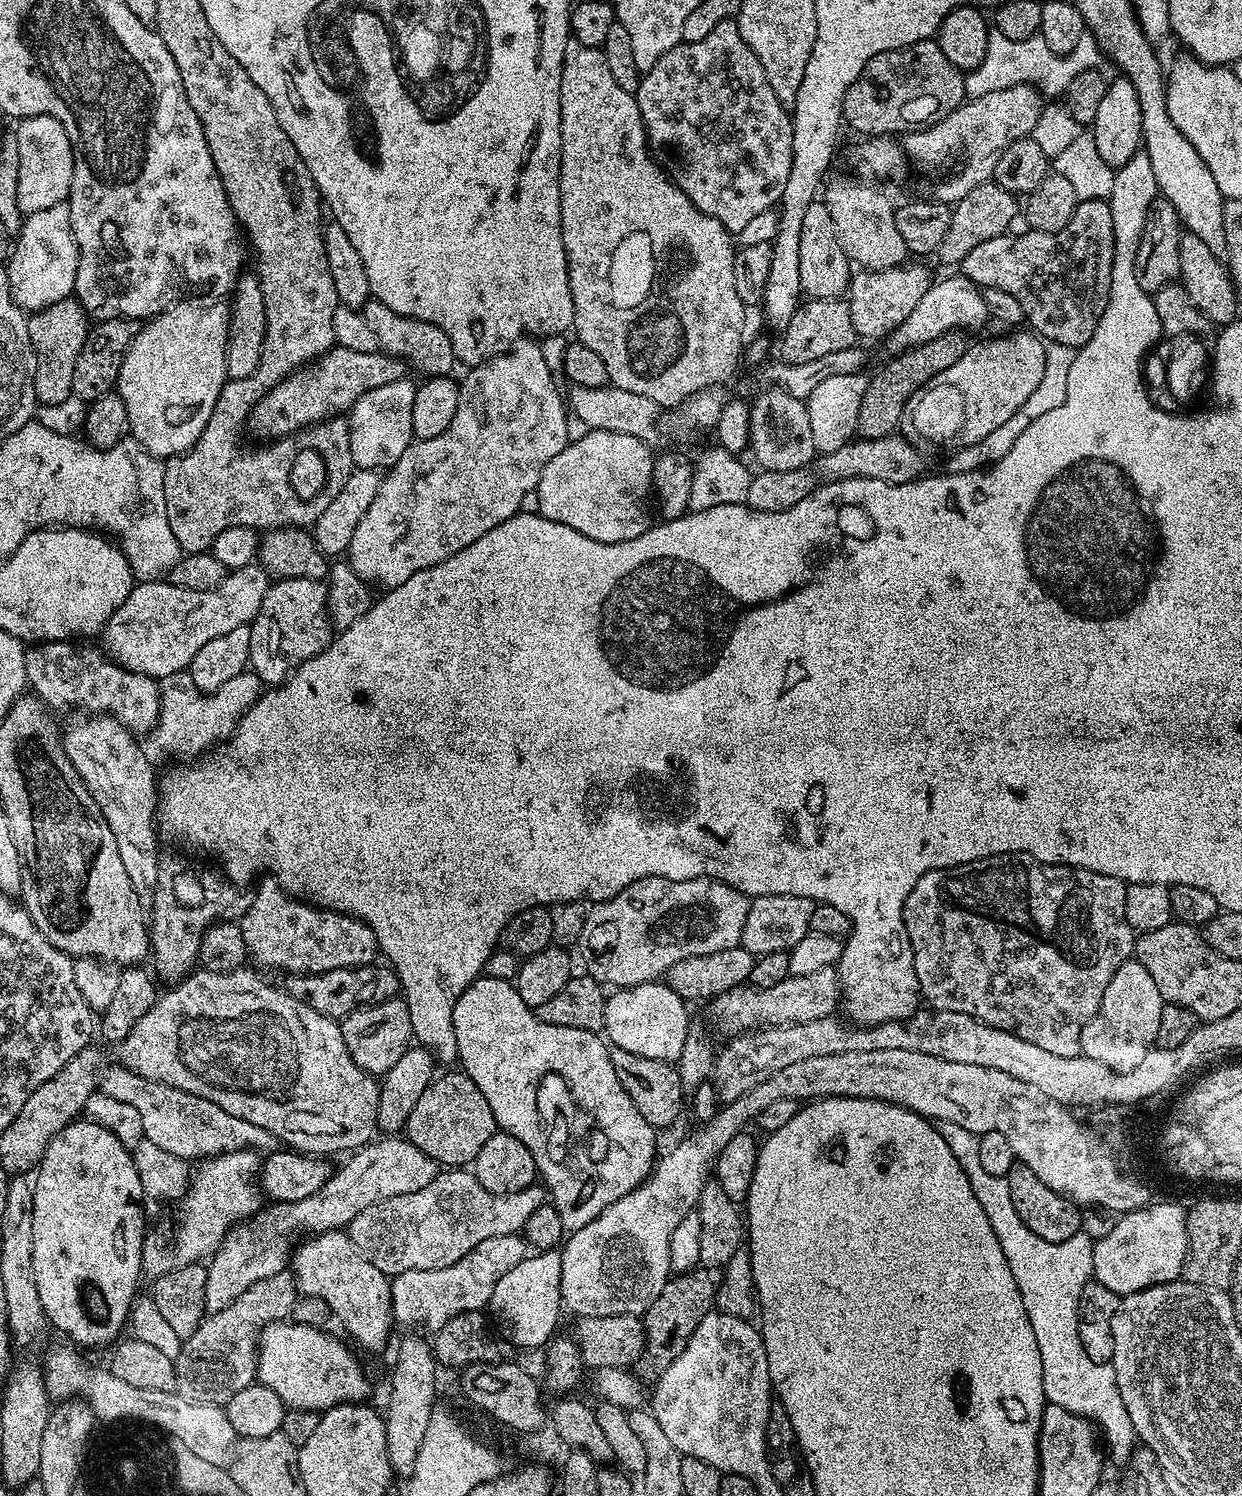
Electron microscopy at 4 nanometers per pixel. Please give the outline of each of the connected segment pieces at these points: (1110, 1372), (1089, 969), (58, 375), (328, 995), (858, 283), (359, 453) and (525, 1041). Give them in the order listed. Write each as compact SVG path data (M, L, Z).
M940 1124L939 1129L950 1150L954 1150L954 1158L958 1158L962 1170L966 1170L966 1178L970 1178L970 1186L974 1194L978 1194L978 1202L982 1202L982 1210L986 1210L994 1234L998 1234L1010 1274L1014 1274L1014 1282L1018 1282L1018 1294L1022 1294L1022 1306L1026 1306L1026 1318L1030 1318L1034 1338L1038 1338L1038 1354L1042 1354L1045 1401L1091 1420L1097 1429L1102 1430L1103 1443L1110 1449L1111 1463L1113 1460L1119 1466L1127 1465L1128 1457L1137 1447L1138 1437L1130 1422L1130 1414L1126 1414L1126 1402L1122 1402L1118 1390L1116 1369L1111 1363L1094 1362L1094 1358L1086 1354L1080 1337L1080 1299L1082 1290L1093 1279L1094 1242L1082 1231L1066 1238L1066 1242L1046 1242L1046 1238L1038 1238L1038 1234L1030 1231L1022 1218L1018 1218L1008 1193L1007 1176L986 1174L983 1169L978 1154L979 1135L953 1124Z
M1007 852L992 856L990 864L983 864L986 858L966 862L962 866L930 870L918 878L918 886L910 890L910 898L904 903L904 935L906 942L914 950L914 970L918 974L921 997L929 1009L954 1010L958 1014L970 1014L975 1020L994 1026L998 1030L1006 1030L1018 1038L1026 1038L1026 1042L1034 1042L1042 1050L1050 1054L1062 1054L1062 1058L1081 1055L1080 1039L1082 1030L1090 1018L1098 1010L1102 1002L1102 994L1106 994L1106 986L1110 986L1110 978L1126 962L1134 952L1134 933L1126 922L1126 890L1128 884L1118 878L1110 878L1106 874L1098 874L1085 868L1071 868L1065 864L1043 864L1035 860L1027 852Z
M74 298L54 302L54 306L46 306L42 311L33 312L28 316L28 333L36 351L34 390L40 404L62 402L72 395L74 365L78 362L78 354L89 331L90 317Z
M384 962L326 970L315 974L296 974L289 980L292 981L286 984L287 991L291 992L294 998L298 998L298 1002L310 1006L310 1010L318 1010L318 1014L326 1014L337 1022L343 1021L355 1008L395 1000L402 992L396 971Z
M905 262L896 268L877 272L860 270L853 275L848 284L846 299L850 322L854 322L857 337L883 341L894 329L902 326L902 322L906 322L907 316L914 311L914 306L918 306L922 294L926 294L929 284L934 280L934 276L920 264L923 263Z
M405 378L398 382L386 382L386 386L377 386L375 390L366 390L354 402L347 413L346 423L350 430L350 454L356 468L374 468L387 470L414 442L412 434L412 411L417 385Z
M487 974L481 975L480 979L475 980L460 995L458 1002L454 1002L452 1025L454 1026L459 1067L477 1084L483 1097L489 1102L496 1119L497 1129L509 1132L514 1138L518 1138L518 1142L522 1142L522 1146L526 1146L526 1150L530 1150L530 1154L534 1154L539 1179L550 1197L551 1204L558 1210L558 1218L562 1218L565 1233L571 1234L582 1230L582 1226L594 1222L594 1218L598 1218L598 1214L602 1214L602 1210L606 1210L614 1202L618 1202L618 1198L622 1198L627 1192L633 1192L639 1184L648 1179L648 1175L652 1173L658 1159L657 1129L652 1128L650 1122L646 1122L646 1118L642 1118L642 1114L638 1114L638 1106L634 1106L634 1102L630 1102L630 1094L626 1094L626 1090L622 1090L622 1082L618 1082L618 1074L614 1074L614 1062L610 1062L609 1045L597 1033L578 1030L570 1026L550 1026L546 1022L538 1020L535 1011L527 1008L522 1002L522 998L518 998L518 990L511 979Z

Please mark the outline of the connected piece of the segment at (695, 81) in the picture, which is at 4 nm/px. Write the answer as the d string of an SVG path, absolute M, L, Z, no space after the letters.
M735 19L718 22L718 26L714 26L714 30L710 30L710 34L706 34L706 38L702 38L698 42L689 44L682 42L678 46L674 46L674 50L662 54L662 58L658 58L658 62L654 62L652 69L641 75L640 85L634 95L644 119L644 130L648 134L649 141L653 145L661 144L662 147L668 148L669 154L676 159L676 164L680 167L677 172L674 172L676 185L687 194L690 202L694 202L694 206L698 206L698 210L702 210L718 222L722 222L722 226L729 232L739 234L758 214L773 211L785 199L783 196L789 191L786 186L786 178L790 178L790 162L794 146L792 117L789 109L784 108L782 102L778 102L778 97L774 94L770 82L766 82L766 70L762 70L762 62L758 62L754 50L750 50L750 46L746 46Z

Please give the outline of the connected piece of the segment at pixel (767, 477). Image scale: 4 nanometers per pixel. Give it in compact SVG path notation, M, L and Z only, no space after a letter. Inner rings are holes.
M900 434L883 436L877 440L863 438L853 439L833 453L817 455L805 468L792 470L760 470L753 475L750 484L750 494L747 498L749 508L759 512L781 512L790 510L802 502L822 484L833 484L854 478L870 478L885 480L891 484L904 484L925 475L924 456L908 440L903 440Z

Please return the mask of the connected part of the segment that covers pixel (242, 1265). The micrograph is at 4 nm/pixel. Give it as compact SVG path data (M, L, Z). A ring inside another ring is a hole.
M388 1134L379 1140L373 1139L363 1148L355 1149L347 1157L341 1168L333 1171L326 1186L314 1190L310 1198L298 1202L271 1203L261 1207L255 1216L234 1224L224 1235L224 1241L207 1261L205 1313L226 1310L242 1290L250 1290L254 1282L278 1274L289 1263L293 1251L295 1236L305 1234L323 1234L343 1229L359 1212L366 1210L374 1202L394 1198L402 1194L414 1194L422 1186L430 1186L434 1178L442 1171L441 1165L429 1154L411 1144L407 1138Z

